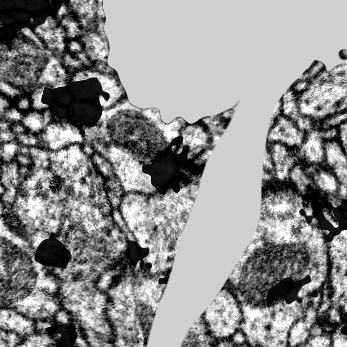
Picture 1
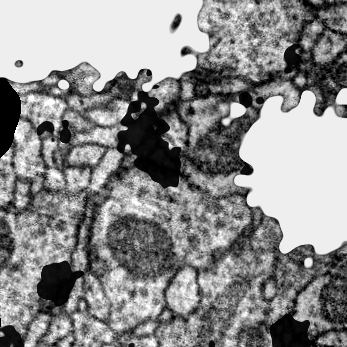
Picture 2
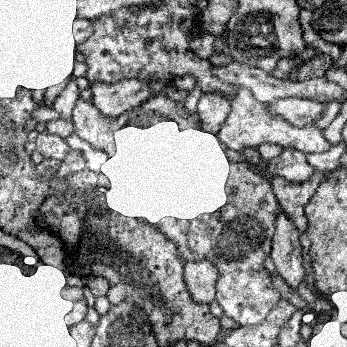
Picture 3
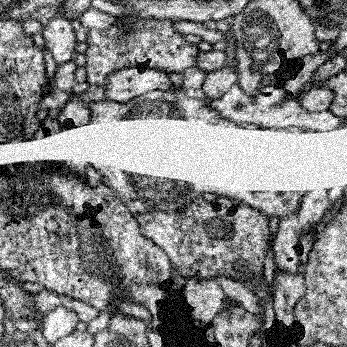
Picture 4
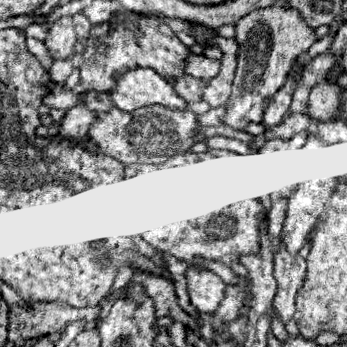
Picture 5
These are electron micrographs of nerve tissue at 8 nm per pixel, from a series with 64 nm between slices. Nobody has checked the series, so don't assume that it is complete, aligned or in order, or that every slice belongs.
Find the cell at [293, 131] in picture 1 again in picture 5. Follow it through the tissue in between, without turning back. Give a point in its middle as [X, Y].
[324, 102]

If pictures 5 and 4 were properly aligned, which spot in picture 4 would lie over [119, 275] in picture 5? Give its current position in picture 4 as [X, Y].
[116, 278]

